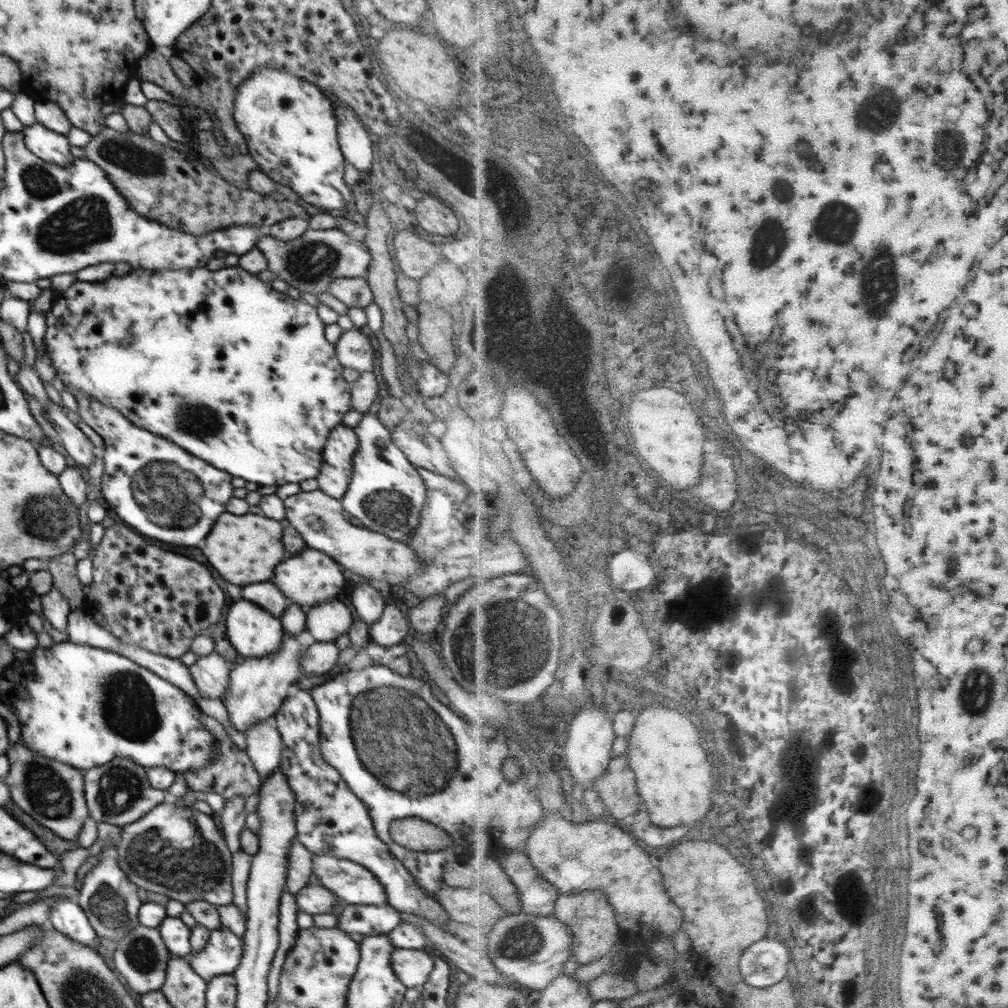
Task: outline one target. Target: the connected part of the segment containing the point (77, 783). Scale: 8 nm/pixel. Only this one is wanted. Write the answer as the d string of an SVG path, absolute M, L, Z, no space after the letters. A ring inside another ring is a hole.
M22 738L13 743L5 755L10 768L4 781L9 786L12 801L34 820L38 820L42 826L54 830L58 836L72 842L78 841L89 817L85 799L84 771L40 753L34 754Z

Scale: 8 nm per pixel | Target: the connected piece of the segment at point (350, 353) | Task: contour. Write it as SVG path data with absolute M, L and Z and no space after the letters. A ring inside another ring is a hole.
M356 328L343 332L336 343L335 354L344 369L360 374L374 370L376 356L370 338Z

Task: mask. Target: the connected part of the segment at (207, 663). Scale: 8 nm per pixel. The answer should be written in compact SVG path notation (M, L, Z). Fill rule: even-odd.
M216 651L198 657L189 669L199 693L207 698L225 698L230 684L230 671L234 663L227 661Z

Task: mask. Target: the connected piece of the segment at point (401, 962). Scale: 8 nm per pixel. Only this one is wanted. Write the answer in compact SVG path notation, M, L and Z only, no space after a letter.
M396 949L392 951L391 965L402 984L419 988L428 980L434 968L434 955L427 950Z

